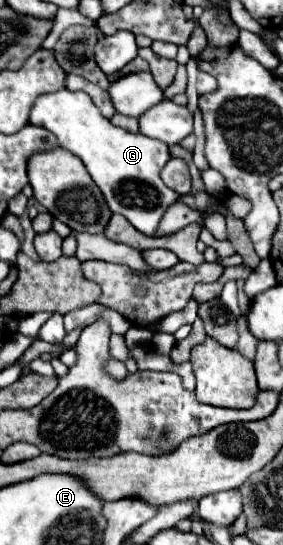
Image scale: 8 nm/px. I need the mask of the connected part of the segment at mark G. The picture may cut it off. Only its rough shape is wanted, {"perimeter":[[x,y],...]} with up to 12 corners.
{"perimeter":[[89,94],[39,96],[29,122],[83,160],[113,212],[155,236],[179,198],[167,144],[113,126]]}

